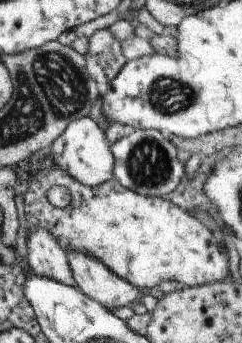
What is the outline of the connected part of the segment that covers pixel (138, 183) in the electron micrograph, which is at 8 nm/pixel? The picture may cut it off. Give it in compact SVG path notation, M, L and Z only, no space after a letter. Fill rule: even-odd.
M136 129L128 137L111 144L110 150L115 158L114 178L138 194L167 198L185 173L184 165L178 160L178 149L169 136L156 129Z

